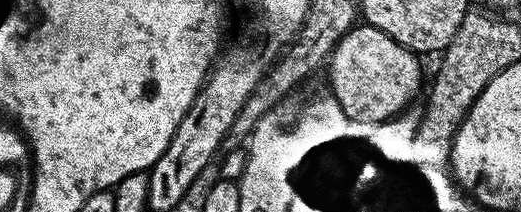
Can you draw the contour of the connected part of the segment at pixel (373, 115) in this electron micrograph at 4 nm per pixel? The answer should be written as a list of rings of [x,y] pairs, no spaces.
[[[353,26],[352,30],[347,31],[336,42],[335,47],[332,48],[331,56],[327,60],[326,71],[329,71],[332,81],[330,94],[332,98],[338,101],[338,105],[342,105],[346,117],[353,124],[369,123],[369,125],[375,125],[384,123],[405,110],[415,100],[412,98],[419,93],[420,86],[424,83],[424,71],[420,68],[420,59],[421,56],[417,52],[398,45],[398,41],[394,41],[376,27]]]

